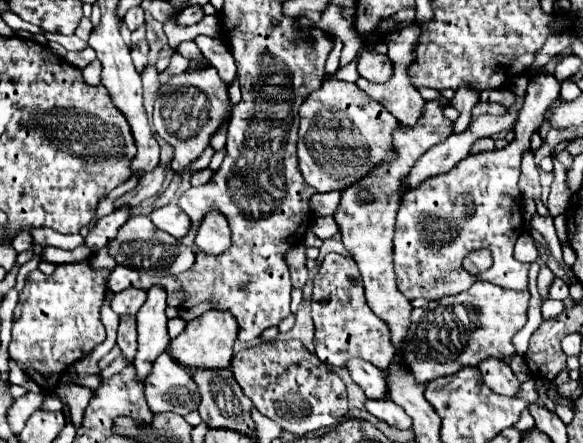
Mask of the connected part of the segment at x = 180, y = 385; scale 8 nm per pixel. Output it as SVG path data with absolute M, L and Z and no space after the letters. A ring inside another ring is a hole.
M167 351L155 359L155 365L147 375L145 397L153 413L171 411L177 415L187 415L199 405L197 385L181 365L171 361Z

